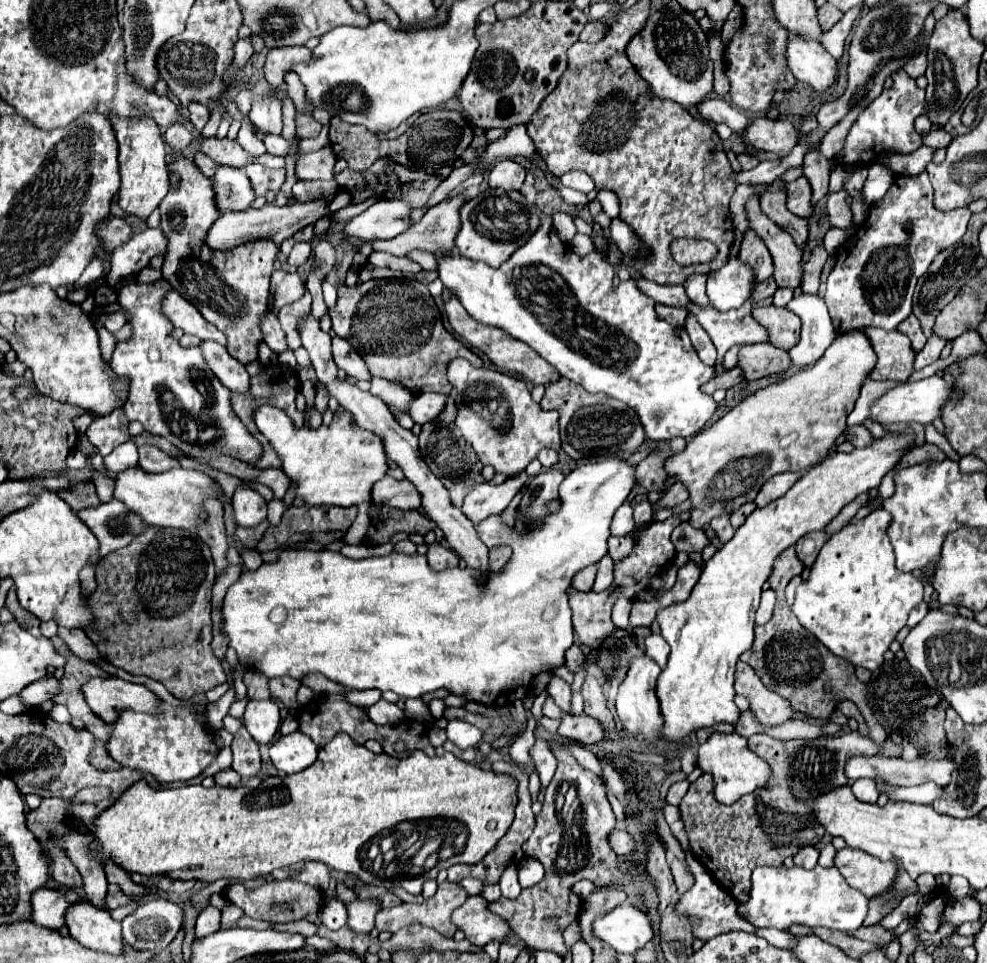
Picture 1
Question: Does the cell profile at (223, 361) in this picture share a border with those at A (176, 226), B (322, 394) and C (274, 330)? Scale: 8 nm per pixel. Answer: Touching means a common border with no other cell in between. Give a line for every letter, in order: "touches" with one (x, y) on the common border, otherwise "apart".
A: touches (233, 357)
B: apart
C: apart

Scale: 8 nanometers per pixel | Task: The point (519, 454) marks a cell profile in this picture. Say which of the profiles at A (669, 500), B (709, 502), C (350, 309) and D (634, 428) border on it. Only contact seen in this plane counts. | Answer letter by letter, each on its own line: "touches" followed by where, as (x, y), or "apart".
A: apart
B: apart
C: touches (451, 363)
D: touches (558, 421)

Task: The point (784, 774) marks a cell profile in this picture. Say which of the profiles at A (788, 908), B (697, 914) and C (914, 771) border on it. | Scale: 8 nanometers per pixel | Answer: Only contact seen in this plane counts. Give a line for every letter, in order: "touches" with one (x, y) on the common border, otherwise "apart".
A: touches (751, 877)
B: touches (714, 878)
C: touches (844, 768)

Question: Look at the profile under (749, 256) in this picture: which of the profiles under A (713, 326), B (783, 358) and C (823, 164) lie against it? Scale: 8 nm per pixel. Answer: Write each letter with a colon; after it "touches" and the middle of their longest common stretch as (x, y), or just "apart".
A: apart
B: apart
C: apart

